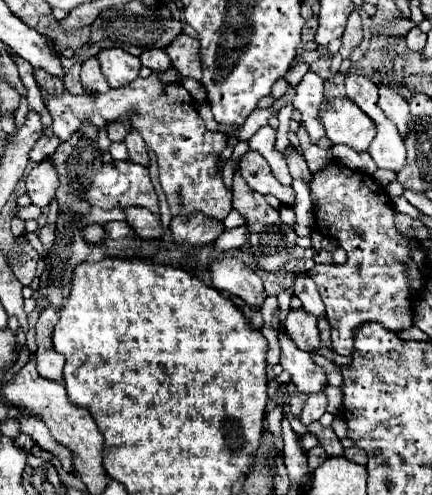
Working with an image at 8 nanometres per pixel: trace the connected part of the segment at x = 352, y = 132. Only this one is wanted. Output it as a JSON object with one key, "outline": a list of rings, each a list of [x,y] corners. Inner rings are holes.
{"outline":[[[343,98],[329,100],[321,124],[333,144],[345,144],[355,152],[367,152],[377,132],[375,122],[355,102]]]}

